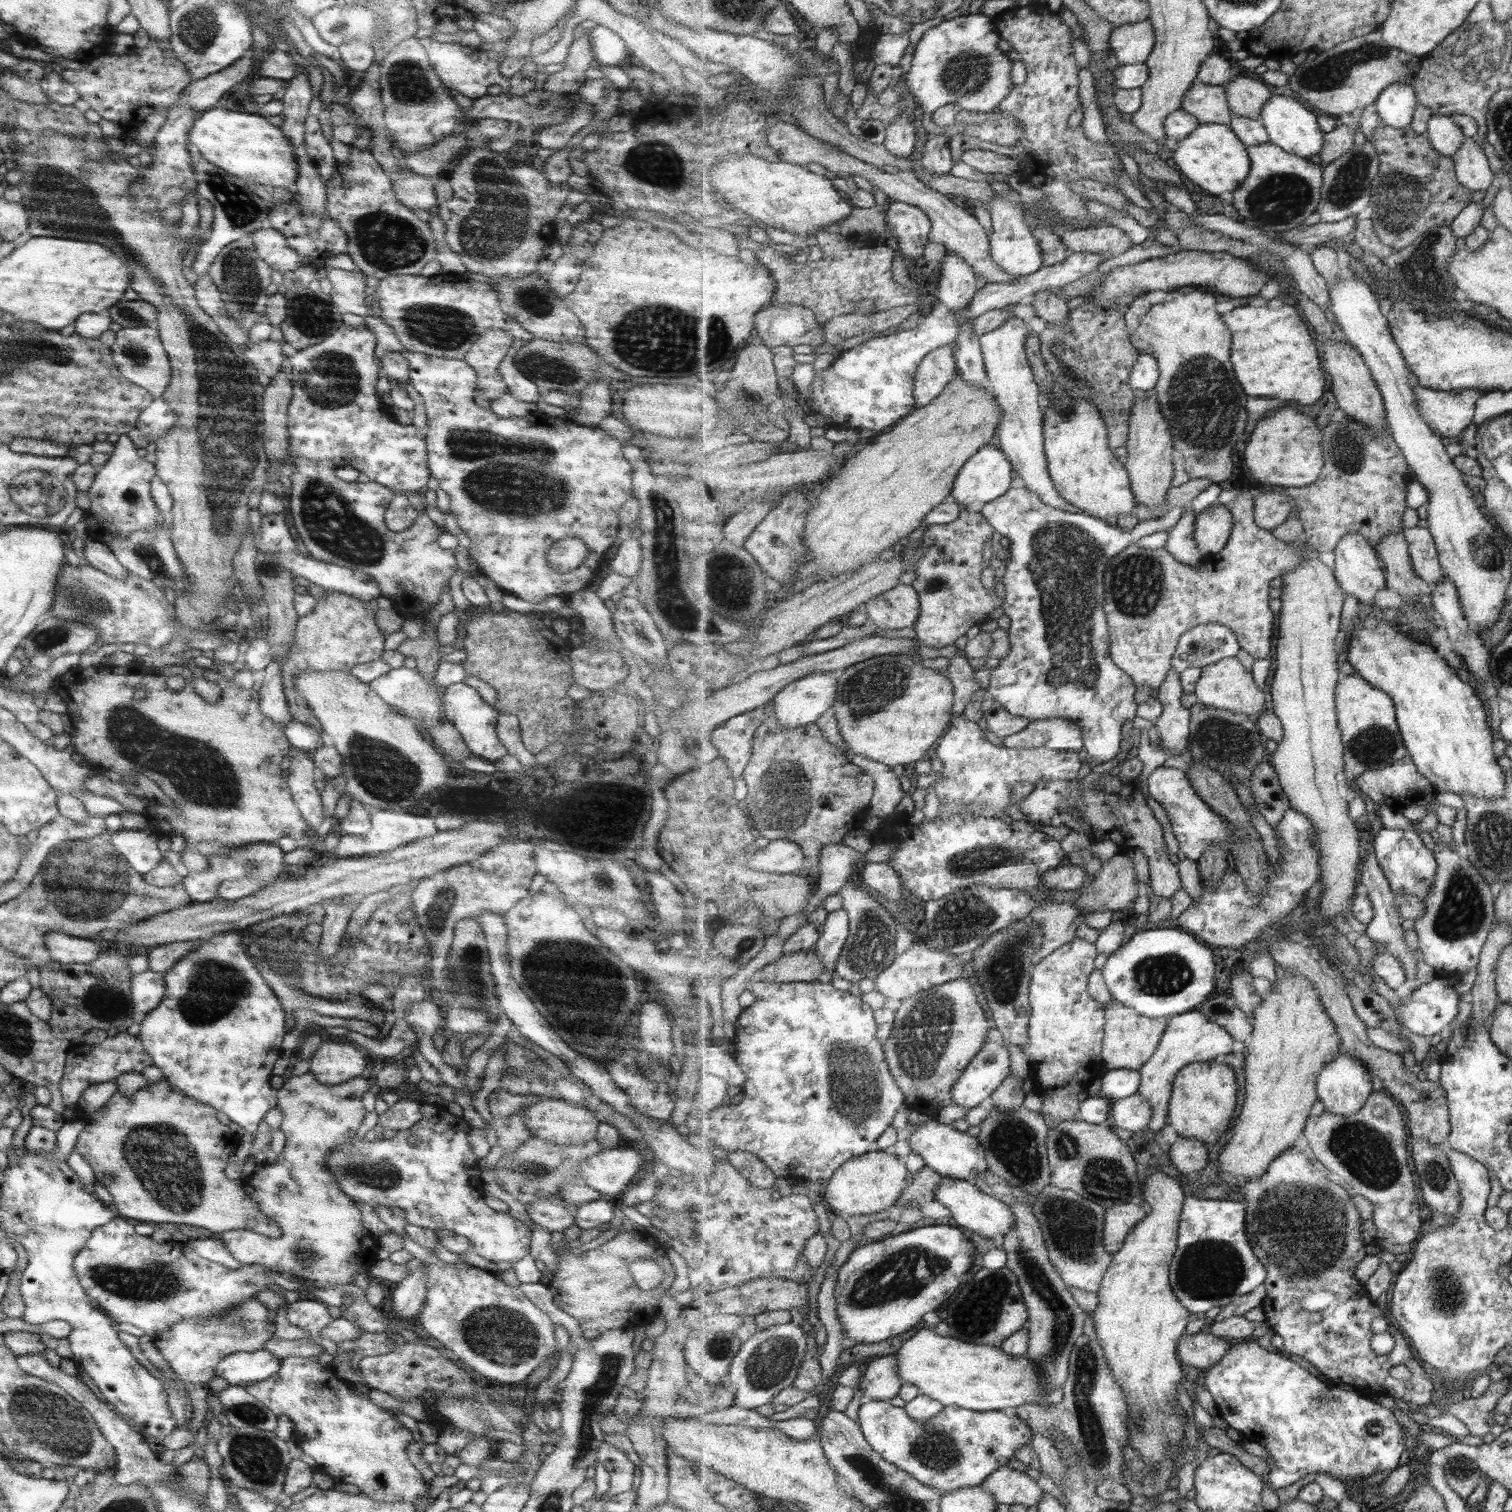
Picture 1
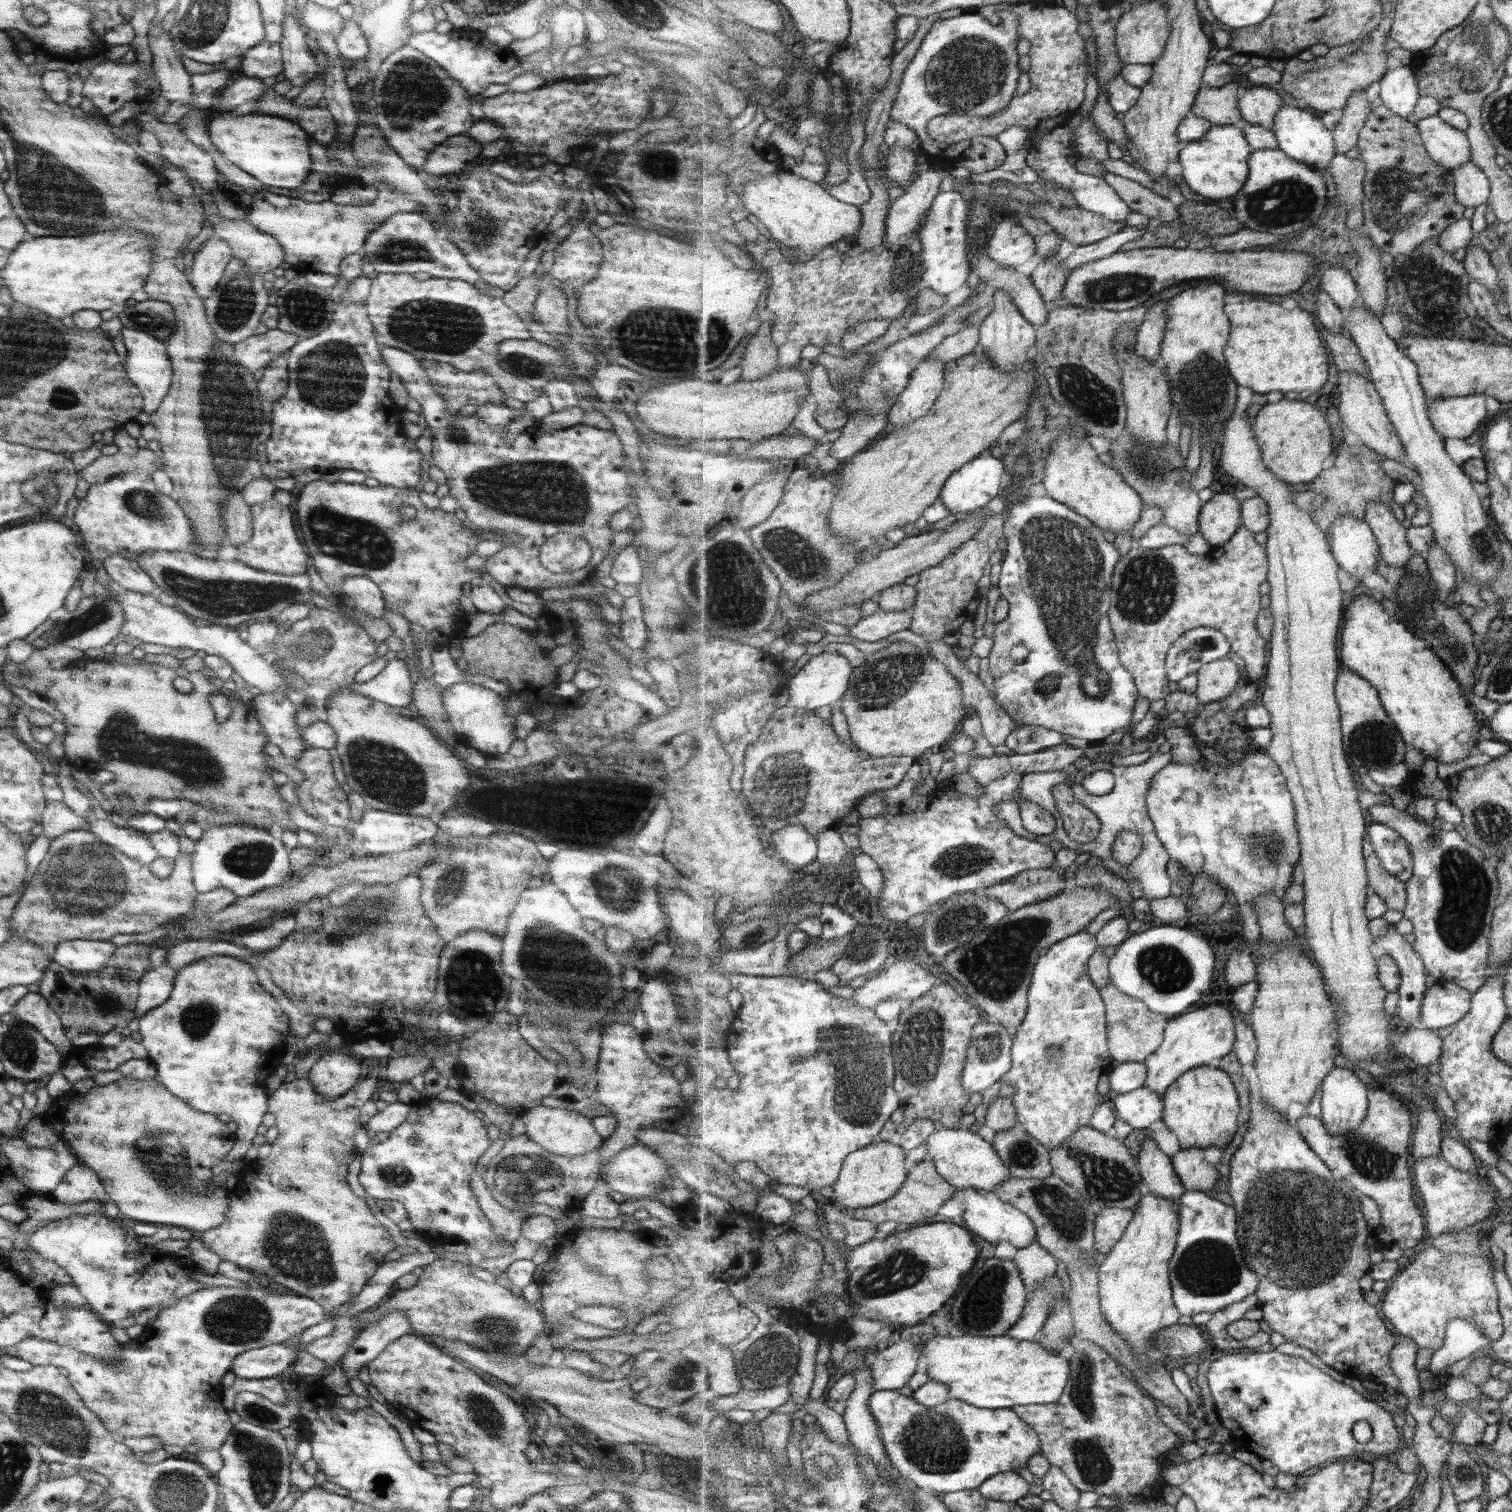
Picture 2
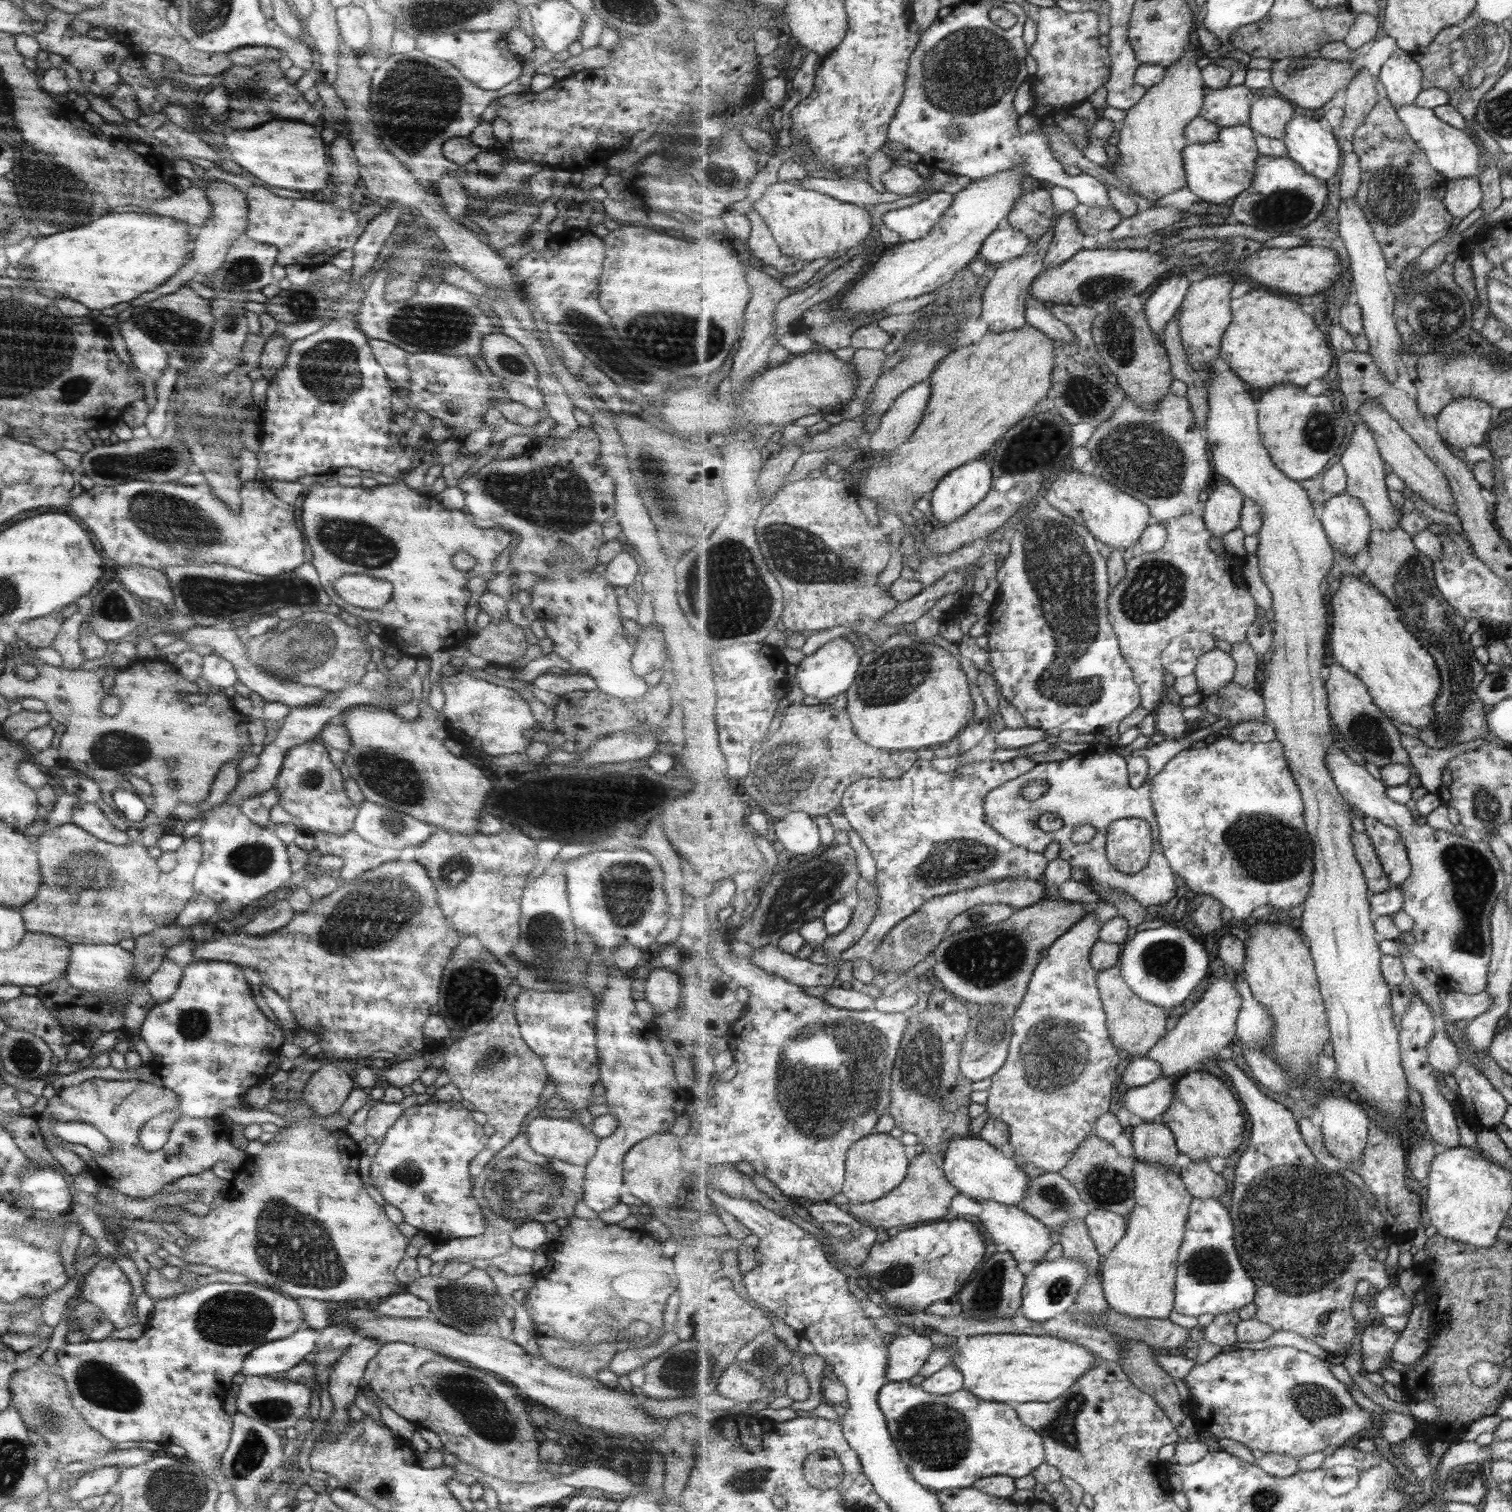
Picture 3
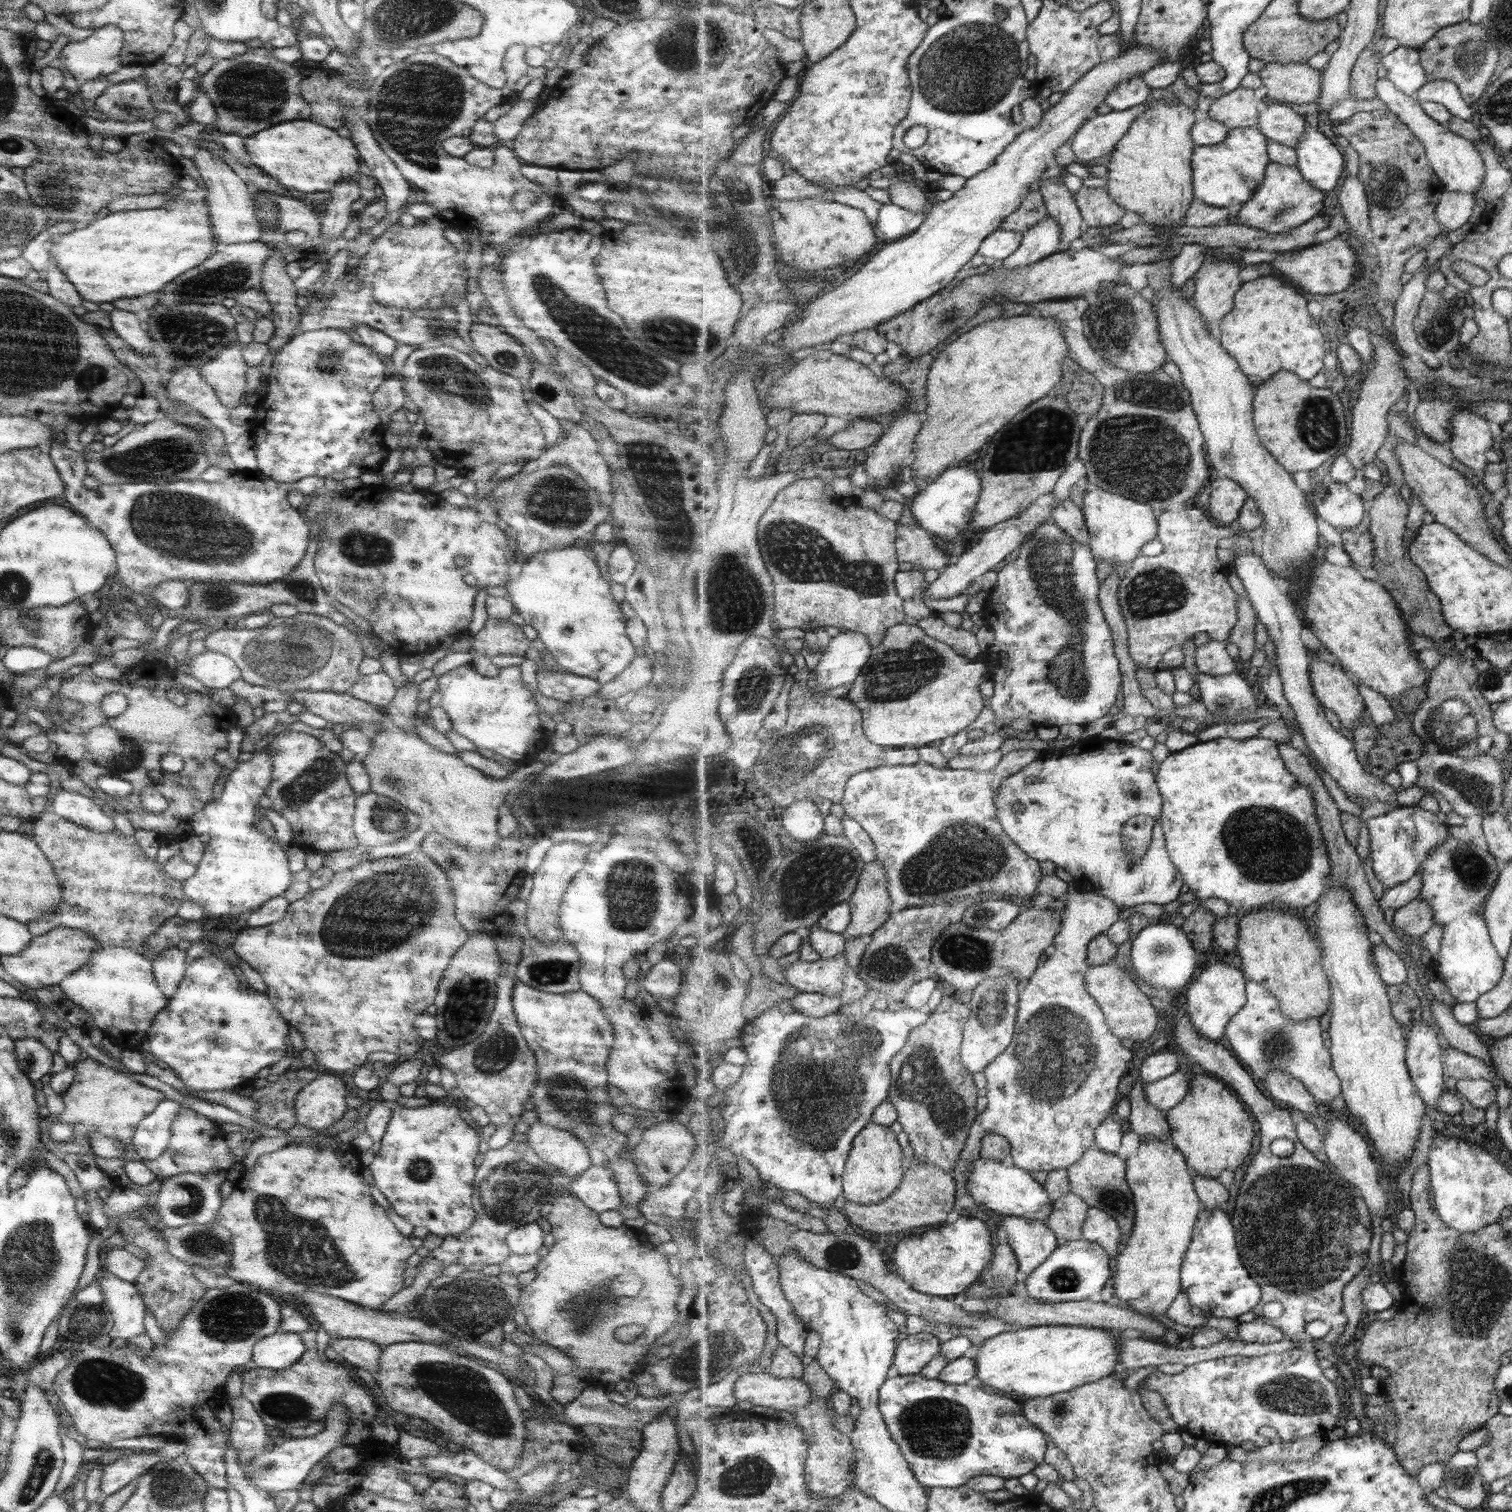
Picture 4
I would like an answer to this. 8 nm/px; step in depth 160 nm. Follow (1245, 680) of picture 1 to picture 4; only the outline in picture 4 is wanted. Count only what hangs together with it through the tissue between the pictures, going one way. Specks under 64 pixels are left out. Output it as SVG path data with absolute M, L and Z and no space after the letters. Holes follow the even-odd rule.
M1210 639L1208 643L1204 643L1196 647L1196 664L1200 673L1211 674L1211 676L1225 676L1235 672L1239 672L1237 668L1237 659L1233 658L1227 652L1227 641L1218 641Z

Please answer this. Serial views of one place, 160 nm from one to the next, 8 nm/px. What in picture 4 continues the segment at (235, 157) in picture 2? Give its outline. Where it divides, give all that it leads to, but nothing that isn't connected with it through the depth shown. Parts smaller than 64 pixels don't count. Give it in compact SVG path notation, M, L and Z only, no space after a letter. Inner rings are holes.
M303 120L285 121L269 130L244 138L249 161L285 188L299 192L327 192L344 178L356 178L365 171L351 139L338 136L335 129Z

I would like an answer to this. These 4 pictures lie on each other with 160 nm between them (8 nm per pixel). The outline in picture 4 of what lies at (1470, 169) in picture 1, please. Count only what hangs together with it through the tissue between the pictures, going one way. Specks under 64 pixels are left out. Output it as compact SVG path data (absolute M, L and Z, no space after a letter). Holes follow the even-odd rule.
M1446 190L1436 208L1436 217L1439 225L1443 225L1445 232L1463 229L1469 218L1473 216L1476 193L1449 192Z

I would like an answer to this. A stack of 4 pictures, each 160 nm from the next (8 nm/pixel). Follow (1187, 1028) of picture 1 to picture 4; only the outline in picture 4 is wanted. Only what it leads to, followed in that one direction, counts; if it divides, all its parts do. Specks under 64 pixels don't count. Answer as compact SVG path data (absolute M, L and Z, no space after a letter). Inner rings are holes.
M1229 958L1210 960L1203 964L1201 971L1186 990L1186 1006L1193 1026L1207 1038L1220 1041L1224 1038L1229 1022L1247 1006L1246 986L1249 979L1244 970L1229 963Z

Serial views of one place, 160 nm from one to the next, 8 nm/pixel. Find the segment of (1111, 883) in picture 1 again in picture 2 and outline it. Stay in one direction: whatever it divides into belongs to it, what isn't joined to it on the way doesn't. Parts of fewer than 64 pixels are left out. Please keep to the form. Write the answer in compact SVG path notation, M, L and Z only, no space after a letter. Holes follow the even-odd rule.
M1101 887L1070 888L1045 902L1009 912L1001 922L959 946L940 961L940 966L965 986L966 994L983 1009L987 1019L996 1020L1014 1032L1025 1022L1032 974L1041 956L1051 945L1080 934L1103 910L1116 908L1119 902L1115 895Z

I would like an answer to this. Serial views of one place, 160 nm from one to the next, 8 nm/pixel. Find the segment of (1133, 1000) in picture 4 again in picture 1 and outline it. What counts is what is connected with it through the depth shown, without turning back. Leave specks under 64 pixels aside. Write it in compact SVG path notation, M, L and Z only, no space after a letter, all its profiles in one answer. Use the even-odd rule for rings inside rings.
M1113 999L1107 1003L1106 1010L1106 1037L1103 1043L1102 1059L1110 1069L1141 1070L1143 1065L1154 1056L1162 1036L1168 1027L1167 1017L1149 1018L1137 1014L1137 1010L1125 1006L1124 1002Z

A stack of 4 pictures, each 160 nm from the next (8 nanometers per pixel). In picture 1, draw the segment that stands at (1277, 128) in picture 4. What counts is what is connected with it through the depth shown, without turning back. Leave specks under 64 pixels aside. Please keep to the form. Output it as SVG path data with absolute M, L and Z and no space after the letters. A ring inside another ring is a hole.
M1239 76L1226 88L1235 115L1261 120L1262 110L1274 94L1263 80Z

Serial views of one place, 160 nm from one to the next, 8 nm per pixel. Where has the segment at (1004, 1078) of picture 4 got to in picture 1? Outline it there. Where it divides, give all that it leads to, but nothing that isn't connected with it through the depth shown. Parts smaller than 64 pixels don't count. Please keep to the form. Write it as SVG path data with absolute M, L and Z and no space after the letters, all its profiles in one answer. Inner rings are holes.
M1077 937L1033 967L1029 993L1032 1009L1030 1039L1021 1047L1032 1063L1032 1073L1038 1082L1033 1091L1043 1098L1039 1112L1050 1129L1062 1124L1064 1120L1073 1120L1080 1116L1082 1101L1079 1100L1079 1094L1087 1091L1092 1079L1104 1074L1102 1052L1106 1037L1106 1010L1088 991L1089 977L1095 970L1095 958L1098 954L1095 943Z

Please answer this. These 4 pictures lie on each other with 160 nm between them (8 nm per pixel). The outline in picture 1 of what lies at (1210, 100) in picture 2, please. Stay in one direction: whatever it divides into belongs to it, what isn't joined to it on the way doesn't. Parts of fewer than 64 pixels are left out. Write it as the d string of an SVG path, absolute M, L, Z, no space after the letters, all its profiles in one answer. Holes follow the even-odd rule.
M1197 81L1184 96L1182 109L1196 116L1203 124L1229 125L1235 115L1225 86Z

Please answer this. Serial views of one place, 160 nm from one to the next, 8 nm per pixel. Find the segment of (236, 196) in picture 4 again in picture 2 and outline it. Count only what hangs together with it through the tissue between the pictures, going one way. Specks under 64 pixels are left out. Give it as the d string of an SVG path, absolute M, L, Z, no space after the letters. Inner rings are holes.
M218 238L207 239L193 253L193 262L187 274L194 293L203 301L213 292L231 260L231 249Z

